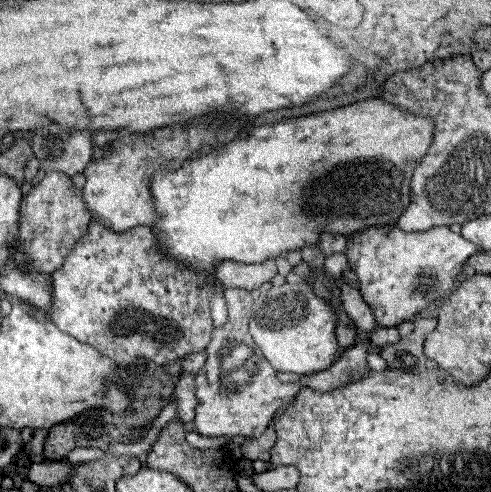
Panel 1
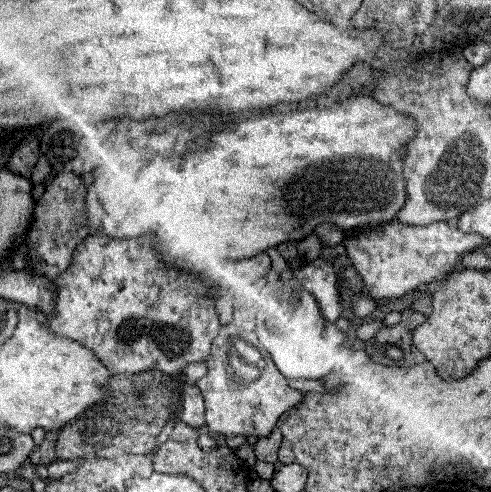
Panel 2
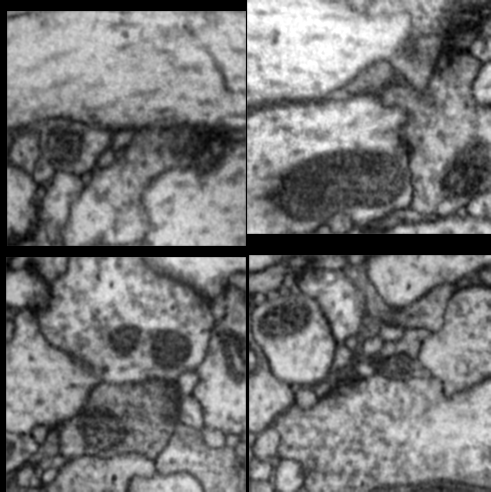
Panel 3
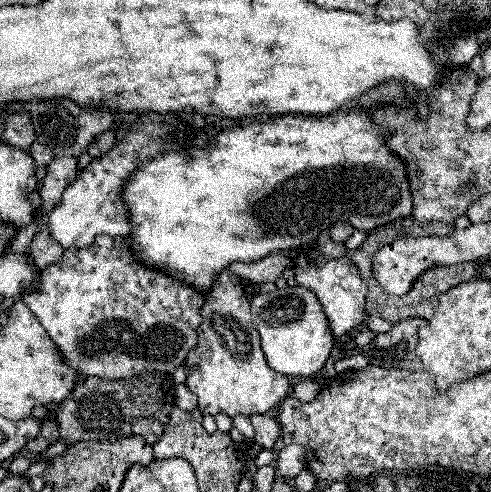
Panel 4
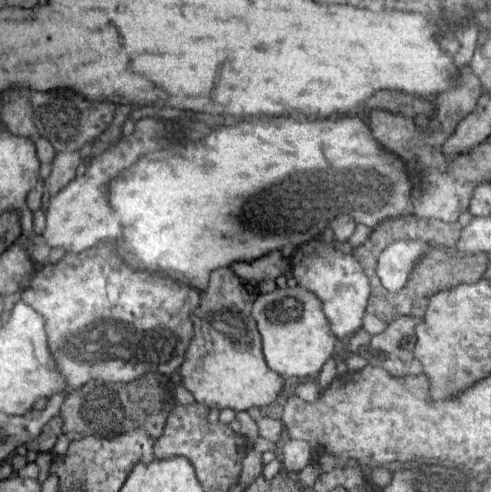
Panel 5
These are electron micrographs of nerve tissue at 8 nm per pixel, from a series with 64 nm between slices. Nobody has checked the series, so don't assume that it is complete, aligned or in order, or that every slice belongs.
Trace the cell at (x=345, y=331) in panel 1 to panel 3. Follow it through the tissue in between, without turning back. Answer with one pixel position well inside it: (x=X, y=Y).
(x=344, y=354)

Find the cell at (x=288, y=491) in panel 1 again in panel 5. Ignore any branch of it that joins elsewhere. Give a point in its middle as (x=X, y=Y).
(x=309, y=476)

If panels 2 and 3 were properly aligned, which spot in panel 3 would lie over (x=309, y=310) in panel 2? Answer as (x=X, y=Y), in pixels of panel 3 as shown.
(x=320, y=324)

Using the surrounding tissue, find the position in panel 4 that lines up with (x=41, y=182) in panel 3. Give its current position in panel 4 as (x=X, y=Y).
(x=35, y=171)

